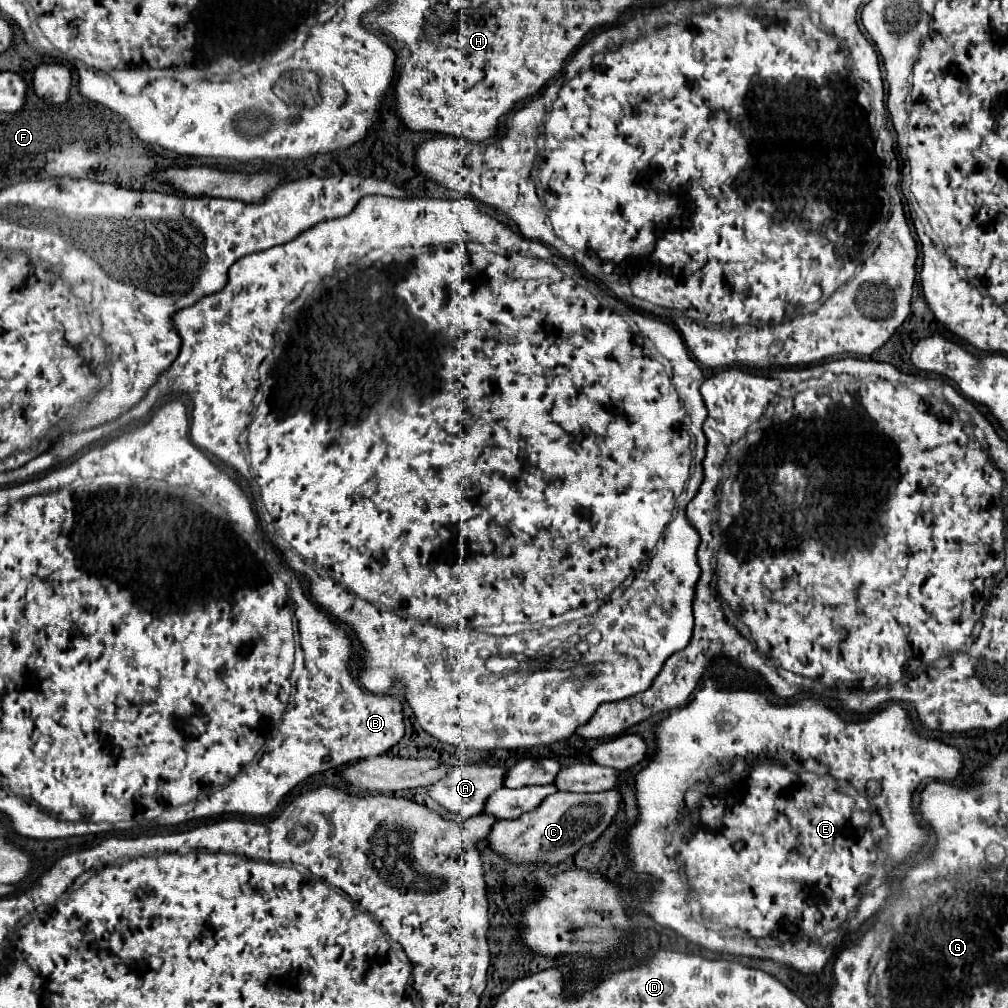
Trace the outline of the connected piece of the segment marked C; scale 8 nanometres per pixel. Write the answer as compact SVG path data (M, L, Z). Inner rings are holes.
M616 788L598 794L556 792L548 796L540 804L540 808L526 812L516 820L498 820L488 836L488 842L492 850L506 856L510 862L556 866L572 858L584 844L590 844L596 838L600 838L600 834L612 824L612 818L620 808L620 802L622 798Z

